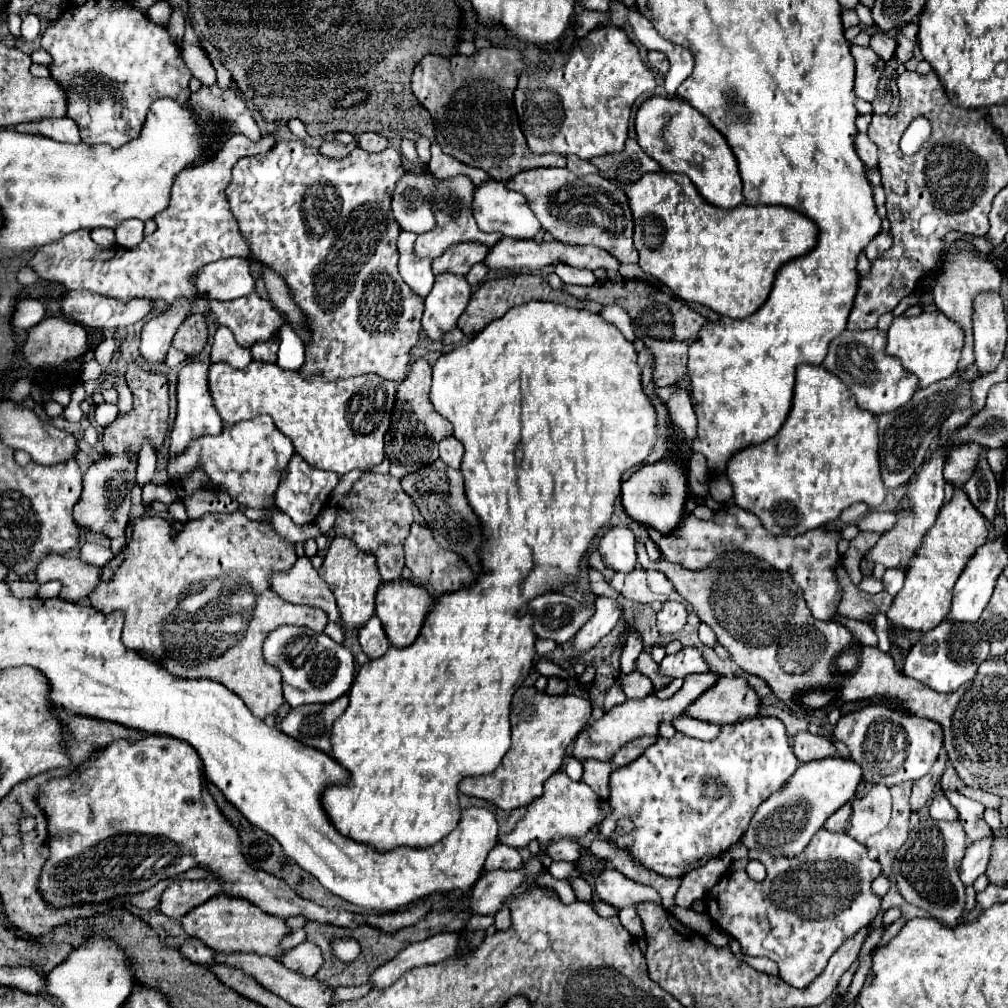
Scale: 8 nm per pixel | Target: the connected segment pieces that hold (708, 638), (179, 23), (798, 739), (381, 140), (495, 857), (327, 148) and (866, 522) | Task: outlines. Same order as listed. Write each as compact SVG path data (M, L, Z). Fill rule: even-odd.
M701 623L698 628L698 637L702 644L708 647L714 647L716 636L712 629L705 623Z
M174 10L174 14L172 14L172 20L168 24L168 30L170 30L170 36L176 42L182 40L182 36L184 36L184 16L178 10Z
M798 732L794 736L794 754L802 764L838 756L834 742L830 742L826 736L814 736L810 732Z
M366 132L366 134L360 134L358 136L358 146L362 150L368 150L368 152L382 152L388 148L388 140L380 134L374 134L374 132Z
M496 844L496 848L486 858L486 870L516 870L522 858L516 848L506 844Z
M330 140L330 142L324 142L324 144L318 148L318 152L324 154L324 156L328 156L328 158L346 158L354 148L356 148L356 142L346 146L346 144L340 144L340 142L336 142L336 140Z
M868 512L858 522L860 530L878 532L878 534L882 534L884 530L890 530L890 526L894 526L894 514L892 512Z

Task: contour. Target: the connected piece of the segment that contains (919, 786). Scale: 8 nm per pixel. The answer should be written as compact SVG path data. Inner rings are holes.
M942 750L940 756L938 756L938 760L934 762L932 770L930 770L926 776L922 776L920 780L914 782L914 786L912 786L912 796L910 796L912 812L920 812L920 810L928 804L928 800L932 800L932 794L934 794L934 790L936 790L936 784L940 782L940 776L942 776L942 772L944 772L946 760L948 760L948 756L946 756L946 752Z

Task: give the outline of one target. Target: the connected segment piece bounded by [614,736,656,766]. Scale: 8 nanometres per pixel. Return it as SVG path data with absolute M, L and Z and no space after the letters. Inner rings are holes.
M644 736L644 738L638 738L634 742L628 742L626 746L622 746L616 754L614 754L614 764L616 766L626 766L630 762L634 762L636 758L640 758L646 748L650 748L650 744L654 744L656 740L652 740L652 736Z

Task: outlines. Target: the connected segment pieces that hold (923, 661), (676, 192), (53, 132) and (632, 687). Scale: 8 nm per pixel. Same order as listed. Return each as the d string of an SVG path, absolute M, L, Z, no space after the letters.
M942 622L932 632L924 634L924 638L916 642L916 646L912 646L906 656L904 676L914 678L938 692L954 692L958 686L974 678L978 662L988 658L988 650L990 644L980 638L976 626L962 626L960 622Z
M644 174L638 182L620 184L628 198L634 218L634 246L640 252L638 266L656 280L674 290L684 302L698 302L722 316L746 318L754 314L768 298L776 270L814 248L818 228L804 214L784 206L748 206L740 204L724 210L708 204L696 186L684 174Z
M48 118L42 122L30 122L30 124L18 124L14 126L16 132L40 132L46 138L52 138L56 142L66 144L78 144L80 132L74 120L70 118Z
M630 672L630 674L620 674L616 678L624 690L624 694L628 698L634 698L634 700L640 700L644 698L646 694L652 694L654 692L654 686L650 682L648 676L640 674L640 672Z

